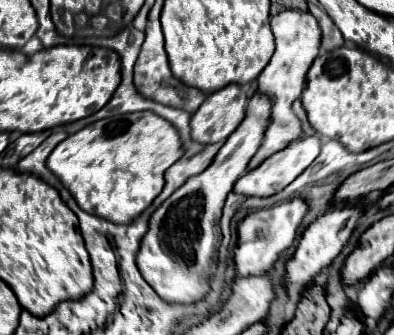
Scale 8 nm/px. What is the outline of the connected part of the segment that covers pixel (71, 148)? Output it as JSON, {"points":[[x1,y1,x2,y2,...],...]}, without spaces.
{"points":[[141,111,95,121,69,135,49,155,47,167,71,191,77,205,113,223,131,223,163,189,165,171,183,157,179,131,163,117]]}

